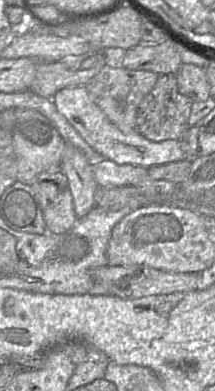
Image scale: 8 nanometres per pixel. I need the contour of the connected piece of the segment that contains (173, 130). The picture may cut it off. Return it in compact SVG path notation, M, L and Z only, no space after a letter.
M175 74L160 75L153 89L142 99L136 114L136 130L147 140L180 140L188 128L193 101L178 91Z

